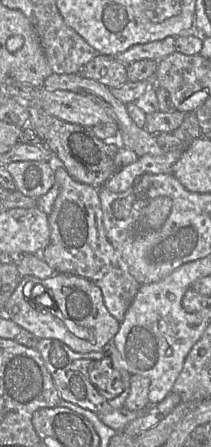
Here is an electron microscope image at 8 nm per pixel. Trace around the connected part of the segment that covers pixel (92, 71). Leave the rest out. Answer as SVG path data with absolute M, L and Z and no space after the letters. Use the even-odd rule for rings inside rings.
M97 53L79 70L78 74L113 89L128 81L126 69L127 66L118 61L115 56Z

